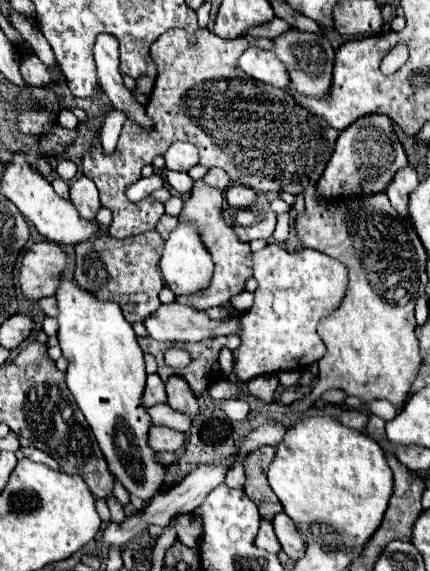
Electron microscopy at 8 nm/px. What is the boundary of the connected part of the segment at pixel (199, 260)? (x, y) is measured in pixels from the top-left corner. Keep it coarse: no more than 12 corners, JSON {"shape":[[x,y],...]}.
{"shape":[[197,223],[165,241],[161,273],[175,295],[201,291],[213,275]]}

